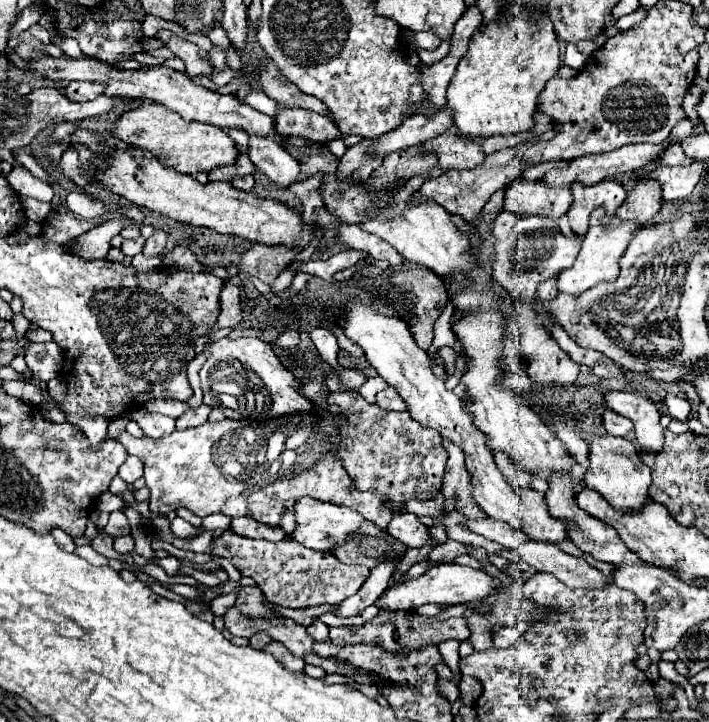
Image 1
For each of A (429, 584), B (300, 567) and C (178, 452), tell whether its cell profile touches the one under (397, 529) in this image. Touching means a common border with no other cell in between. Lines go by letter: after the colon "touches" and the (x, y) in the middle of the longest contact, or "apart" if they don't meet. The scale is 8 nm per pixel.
A: apart
B: apart
C: touches (390, 521)

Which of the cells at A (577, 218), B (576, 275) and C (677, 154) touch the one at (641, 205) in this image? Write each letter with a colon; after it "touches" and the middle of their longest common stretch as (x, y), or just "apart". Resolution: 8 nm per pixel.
A: touches (621, 203)
B: touches (628, 218)
C: apart

